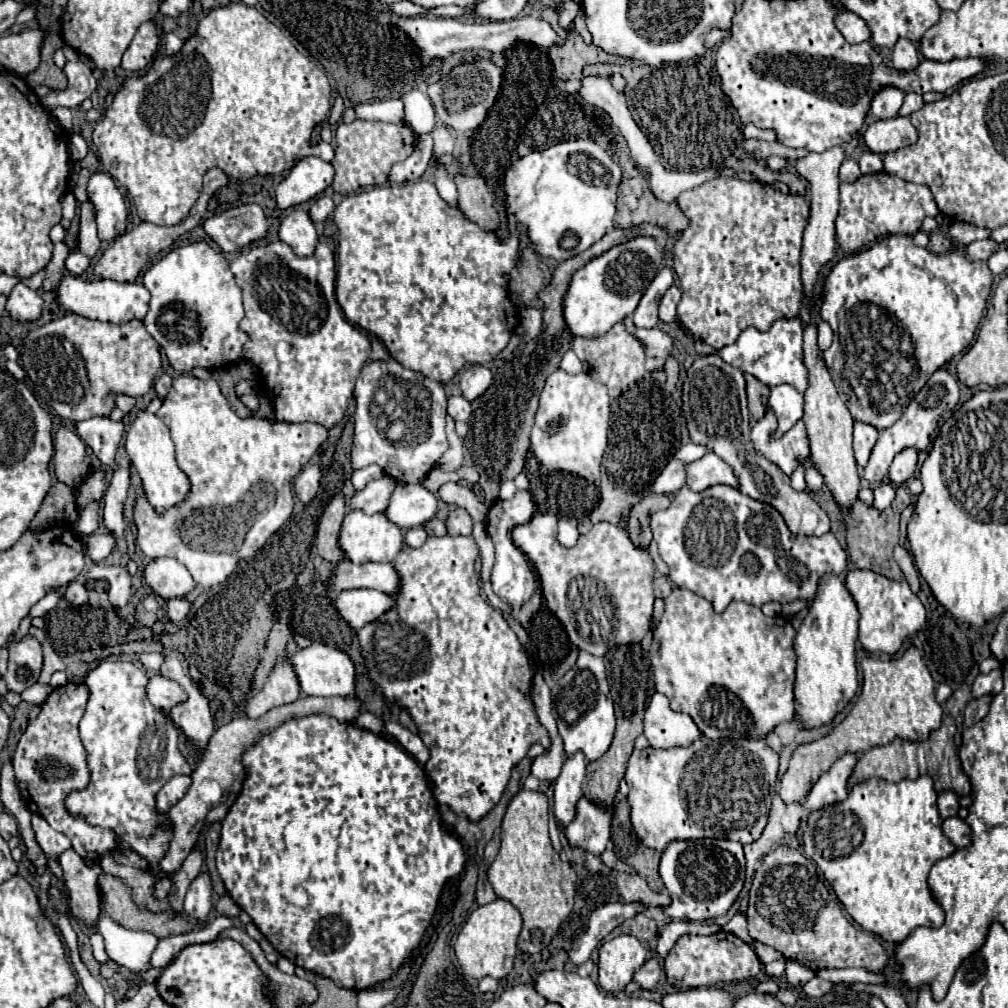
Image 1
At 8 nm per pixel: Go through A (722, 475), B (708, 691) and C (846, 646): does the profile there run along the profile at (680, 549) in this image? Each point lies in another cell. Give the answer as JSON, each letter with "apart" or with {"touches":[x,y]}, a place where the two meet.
{"A":{"touches":[710,486]},"B":{"touches":[712,604]},"C":{"touches":[821,579]}}

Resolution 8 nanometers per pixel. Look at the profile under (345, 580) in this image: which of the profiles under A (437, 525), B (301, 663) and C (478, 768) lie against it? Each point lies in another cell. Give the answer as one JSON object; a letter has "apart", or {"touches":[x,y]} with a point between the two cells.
{"A":"apart","B":"apart","C":{"touches":[398,578]}}

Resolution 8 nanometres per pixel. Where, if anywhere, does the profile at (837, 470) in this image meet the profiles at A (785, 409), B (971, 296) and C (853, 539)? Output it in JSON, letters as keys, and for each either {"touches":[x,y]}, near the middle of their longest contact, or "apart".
{"A":{"touches":[803,405]},"B":{"touches":[836,387]},"C":{"touches":[851,507]}}

